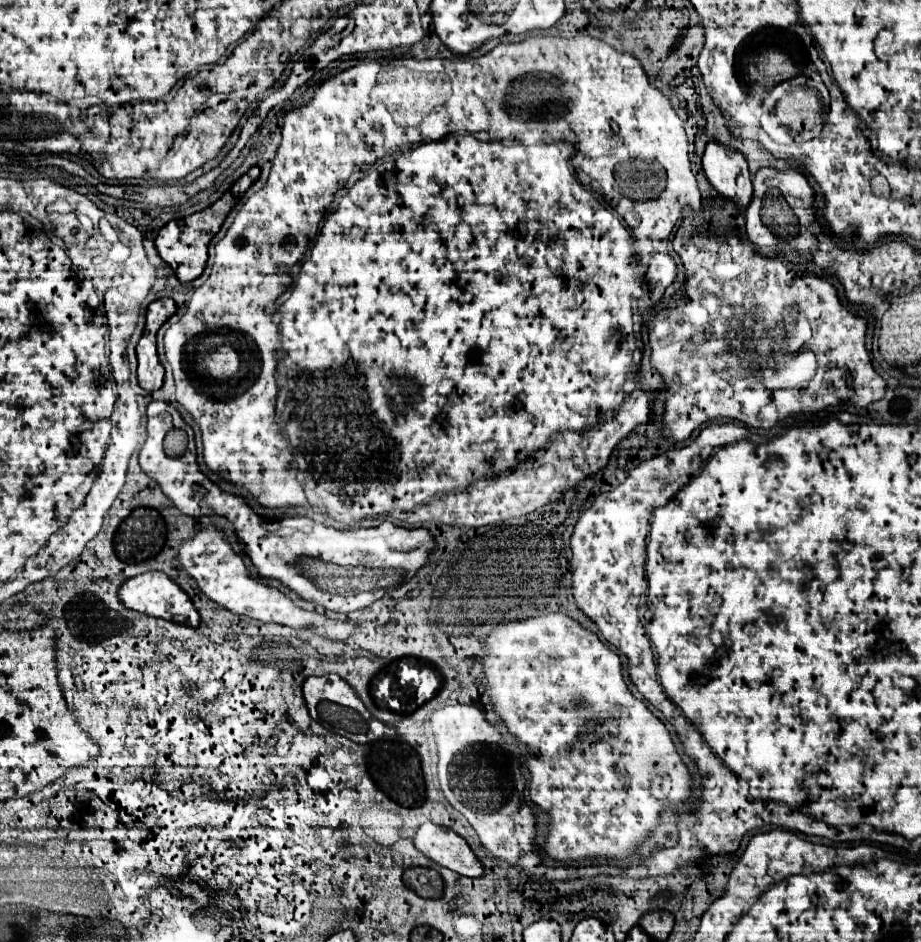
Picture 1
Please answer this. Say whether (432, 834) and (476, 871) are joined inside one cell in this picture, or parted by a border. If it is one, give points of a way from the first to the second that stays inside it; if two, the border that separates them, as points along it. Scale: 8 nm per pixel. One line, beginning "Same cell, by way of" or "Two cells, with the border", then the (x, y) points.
Same cell, by way of (457, 867)

